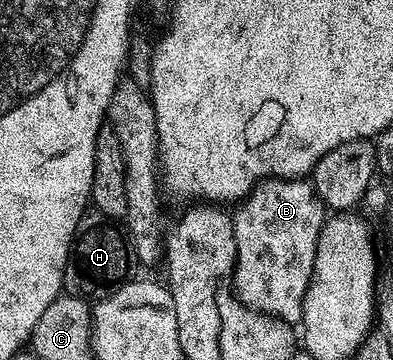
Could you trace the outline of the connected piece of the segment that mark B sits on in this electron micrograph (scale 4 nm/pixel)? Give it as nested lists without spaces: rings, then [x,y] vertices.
[[[306,179],[262,181],[252,188],[233,212],[235,229],[235,271],[233,291],[242,304],[265,316],[273,316],[295,326],[302,321],[305,294],[311,285],[313,266],[317,258],[317,242],[325,223],[325,205],[315,194],[314,183]]]

